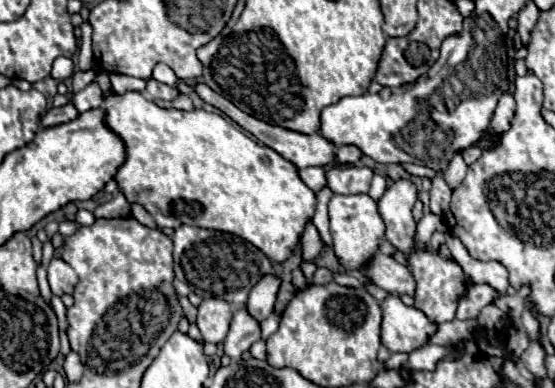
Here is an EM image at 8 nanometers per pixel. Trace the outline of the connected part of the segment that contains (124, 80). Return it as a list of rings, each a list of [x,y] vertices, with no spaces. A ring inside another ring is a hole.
[[[113,74],[111,76],[111,84],[115,92],[127,92],[127,90],[145,90],[145,80],[141,78],[133,78],[133,76],[123,76],[123,74]]]

